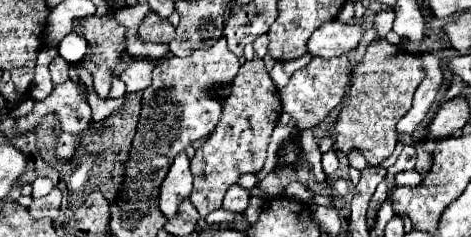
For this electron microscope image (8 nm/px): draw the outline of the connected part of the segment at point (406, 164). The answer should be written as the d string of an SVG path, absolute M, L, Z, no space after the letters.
M405 146L403 152L399 154L399 160L393 168L387 170L387 176L385 180L391 184L391 190L395 186L395 175L403 170L413 170L415 168L415 162L417 162L417 154L415 154L415 148L413 146Z

